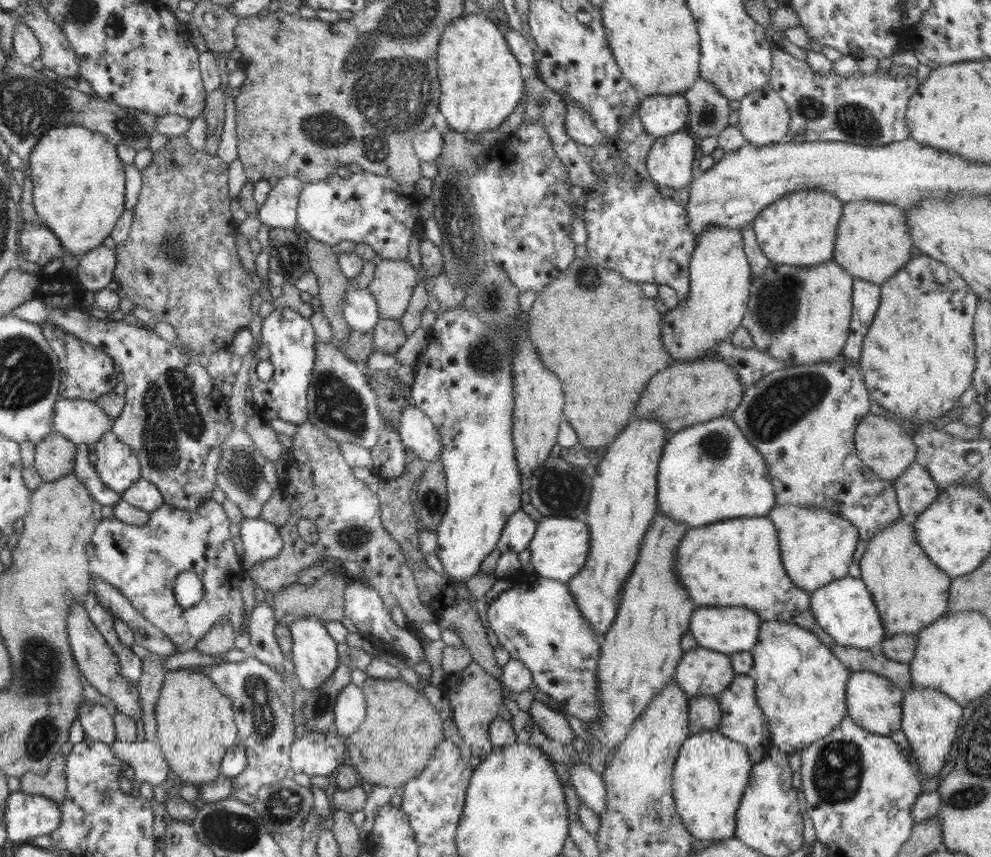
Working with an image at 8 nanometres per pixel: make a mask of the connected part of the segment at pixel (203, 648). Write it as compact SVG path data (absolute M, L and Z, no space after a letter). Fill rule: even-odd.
M223 618L202 636L196 643L195 650L209 656L225 656L232 652L234 646L235 628Z

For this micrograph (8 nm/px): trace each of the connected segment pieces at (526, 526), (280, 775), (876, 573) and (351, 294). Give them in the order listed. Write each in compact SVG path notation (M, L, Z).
M522 508L518 509L504 525L497 549L501 553L519 553L527 550L536 527L537 522L524 512Z
M292 654L284 657L284 673L276 673L276 670L268 665L260 663L256 658L248 657L244 662L224 662L214 667L192 667L188 672L195 672L208 676L218 690L231 700L233 709L233 720L237 727L238 743L245 750L248 762L246 768L235 777L232 777L234 783L234 792L232 797L244 804L252 805L256 801L256 794L262 786L272 786L282 782L283 778L289 775L291 768L291 744L294 740L294 695L297 689L294 664L292 664Z
M903 517L867 541L859 565L861 579L879 610L885 636L916 635L947 612L952 577L926 556L924 549L917 543L912 523Z
M348 286L344 303L344 321L352 330L372 333L380 317L376 299L370 294L369 289L354 289Z

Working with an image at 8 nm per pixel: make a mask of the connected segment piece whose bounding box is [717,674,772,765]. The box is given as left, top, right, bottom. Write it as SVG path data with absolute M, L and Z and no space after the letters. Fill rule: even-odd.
M752 674L736 675L730 685L724 690L724 694L718 697L722 720L717 725L717 731L726 737L741 742L746 747L752 764L761 761L768 750L771 749L770 725L762 713L762 709L757 705L756 682Z

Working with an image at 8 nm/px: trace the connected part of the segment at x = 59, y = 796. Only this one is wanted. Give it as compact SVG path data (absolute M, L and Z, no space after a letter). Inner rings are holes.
M58 753L50 763L45 775L24 773L20 779L20 791L27 794L38 794L60 804L65 801L67 776L66 755Z

